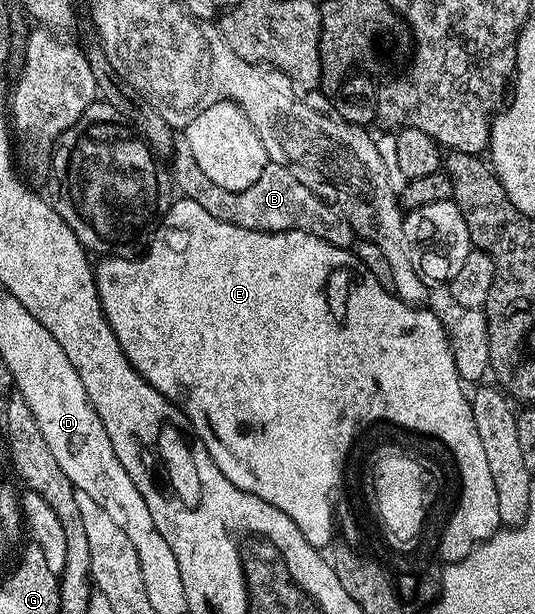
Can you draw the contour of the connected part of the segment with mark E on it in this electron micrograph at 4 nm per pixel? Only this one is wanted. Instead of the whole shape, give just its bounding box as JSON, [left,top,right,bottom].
[94,198,501,562]

